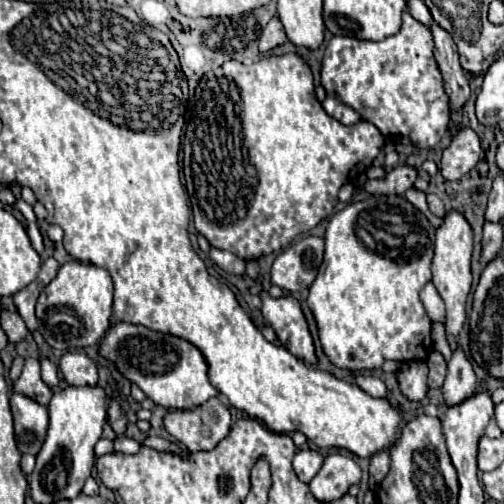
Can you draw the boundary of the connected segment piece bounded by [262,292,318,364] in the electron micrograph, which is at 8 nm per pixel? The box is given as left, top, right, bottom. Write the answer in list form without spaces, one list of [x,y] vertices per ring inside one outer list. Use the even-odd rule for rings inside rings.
[[[262,292],[262,316],[276,330],[278,340],[284,344],[286,350],[308,364],[318,364],[312,334],[296,298],[272,298]]]

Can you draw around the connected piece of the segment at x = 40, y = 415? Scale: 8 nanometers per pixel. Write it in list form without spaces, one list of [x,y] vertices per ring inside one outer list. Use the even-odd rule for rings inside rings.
[[[12,394],[10,406],[14,414],[14,432],[20,452],[38,454],[48,430],[48,410],[28,396]]]

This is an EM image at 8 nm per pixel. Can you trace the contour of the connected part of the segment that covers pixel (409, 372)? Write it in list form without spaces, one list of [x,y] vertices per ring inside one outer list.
[[[410,364],[406,370],[396,372],[398,378],[398,388],[400,392],[412,400],[412,402],[420,402],[426,398],[428,392],[428,366],[426,364]]]

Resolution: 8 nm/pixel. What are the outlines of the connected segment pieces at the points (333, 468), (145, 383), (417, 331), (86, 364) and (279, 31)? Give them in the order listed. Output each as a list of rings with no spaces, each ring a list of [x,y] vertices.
[[[332,454],[324,460],[322,470],[310,482],[310,492],[320,502],[332,502],[342,498],[352,484],[360,482],[360,466],[342,454]]]
[[[116,322],[102,336],[98,354],[112,362],[124,378],[140,386],[142,392],[158,406],[192,410],[208,398],[218,396],[218,390],[208,380],[208,364],[202,352],[194,344],[172,334],[162,334],[140,324]]]
[[[372,196],[336,212],[328,222],[324,240],[324,262],[310,286],[308,306],[316,318],[320,342],[330,362],[348,370],[372,370],[382,368],[384,360],[424,360],[432,346],[432,320],[418,294],[432,280],[430,260],[434,254],[434,226],[426,216],[402,196]]]
[[[64,354],[58,364],[64,380],[70,386],[94,386],[98,382],[98,368],[86,354]]]
[[[274,16],[268,26],[262,30],[262,36],[260,36],[260,52],[268,52],[280,44],[286,42],[286,34],[284,34],[284,26],[280,22],[278,16]]]

